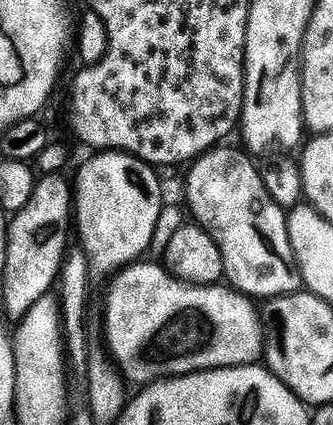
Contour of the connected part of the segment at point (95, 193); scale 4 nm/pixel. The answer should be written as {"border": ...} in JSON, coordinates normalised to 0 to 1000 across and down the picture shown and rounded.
{"border":[[[327,353],[309,355],[303,362],[282,362],[270,379],[249,391],[249,395],[231,398],[228,414],[234,414],[234,433],[228,424],[228,555],[234,551],[240,567],[240,581],[249,593],[258,595],[261,614],[285,642],[294,640],[330,640],[360,635],[375,626],[387,626],[405,616],[423,614],[426,602],[450,584],[450,572],[462,565],[462,544],[474,536],[474,515],[486,508],[486,433],[474,426],[474,414],[459,393],[417,376],[414,369],[390,365],[384,358],[333,358]]]}

